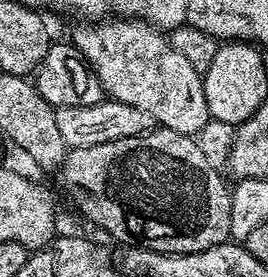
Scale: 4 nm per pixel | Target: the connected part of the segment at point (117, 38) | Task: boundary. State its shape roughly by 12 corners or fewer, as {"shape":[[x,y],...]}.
{"shape":[[129,18],[69,35],[108,99],[194,136],[203,76]]}

